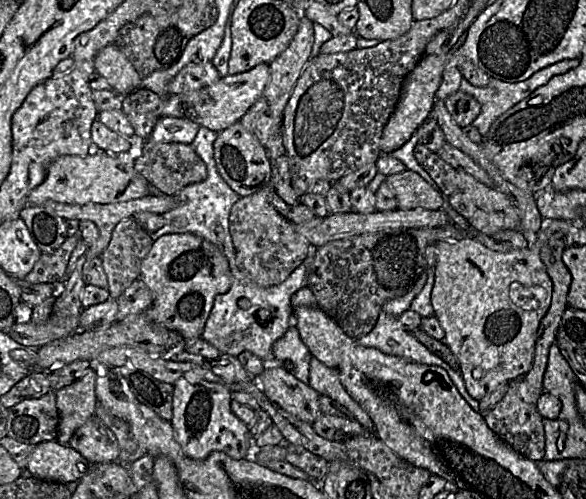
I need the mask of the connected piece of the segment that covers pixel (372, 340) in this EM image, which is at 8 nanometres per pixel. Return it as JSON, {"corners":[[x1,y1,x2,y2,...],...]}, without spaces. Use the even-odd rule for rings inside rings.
{"corners":[[382,310,374,328,357,341,362,346,376,348,387,355,441,367,447,372,463,399,475,412,479,412,479,401,468,394,460,372,432,354,411,332,404,330,398,317]]}

